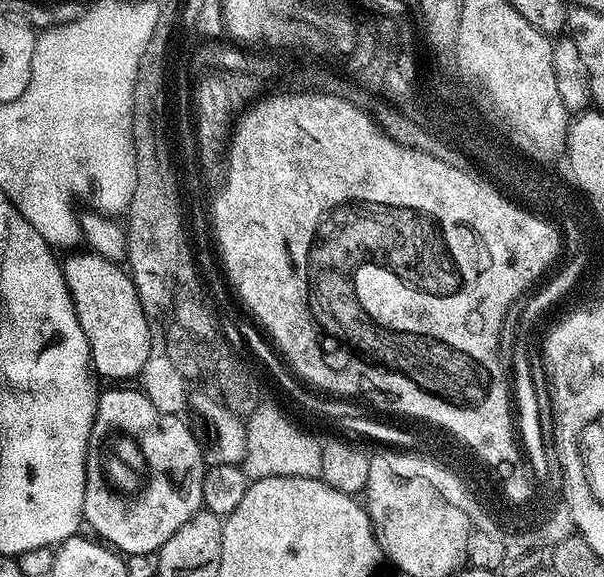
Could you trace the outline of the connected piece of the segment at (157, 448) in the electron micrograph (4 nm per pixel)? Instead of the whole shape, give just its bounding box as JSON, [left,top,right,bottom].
[84,386,206,557]

